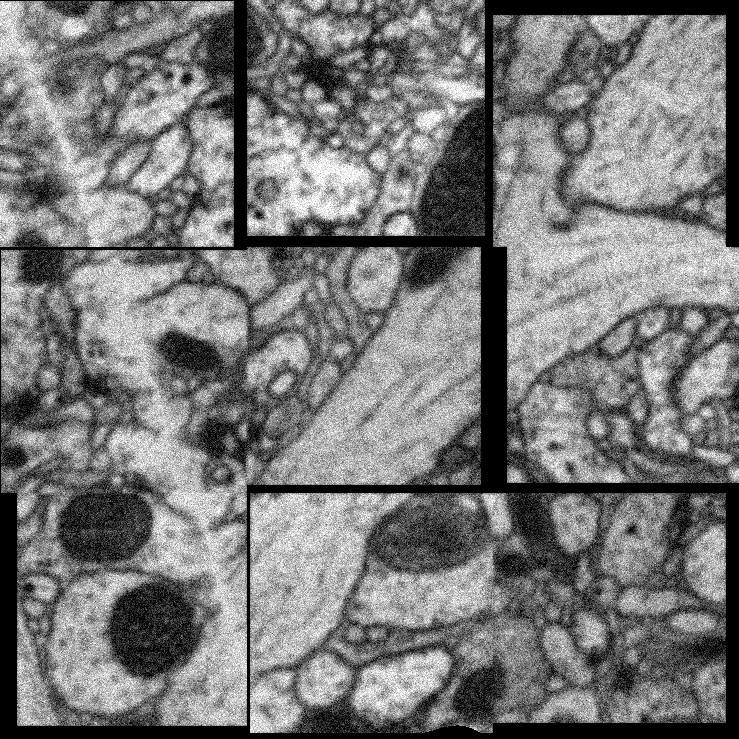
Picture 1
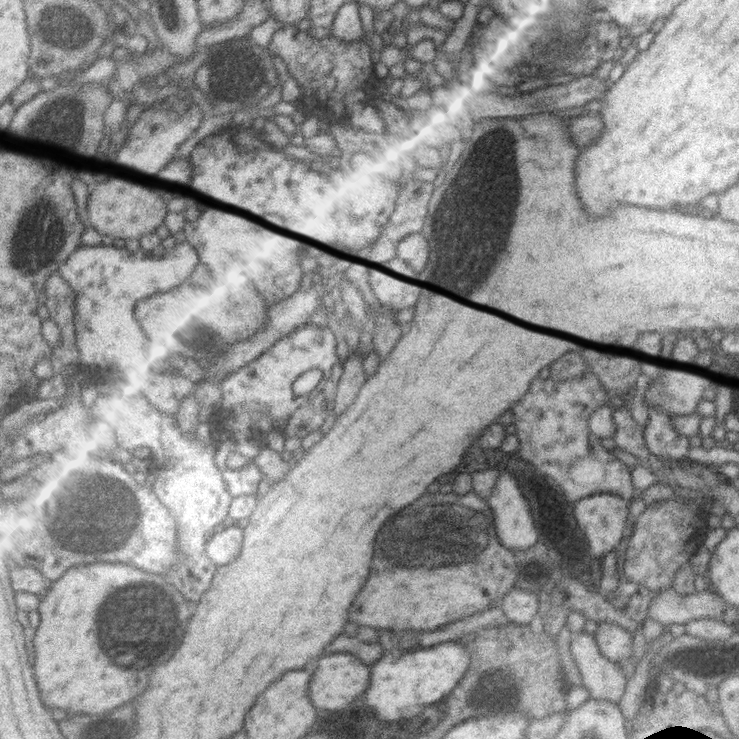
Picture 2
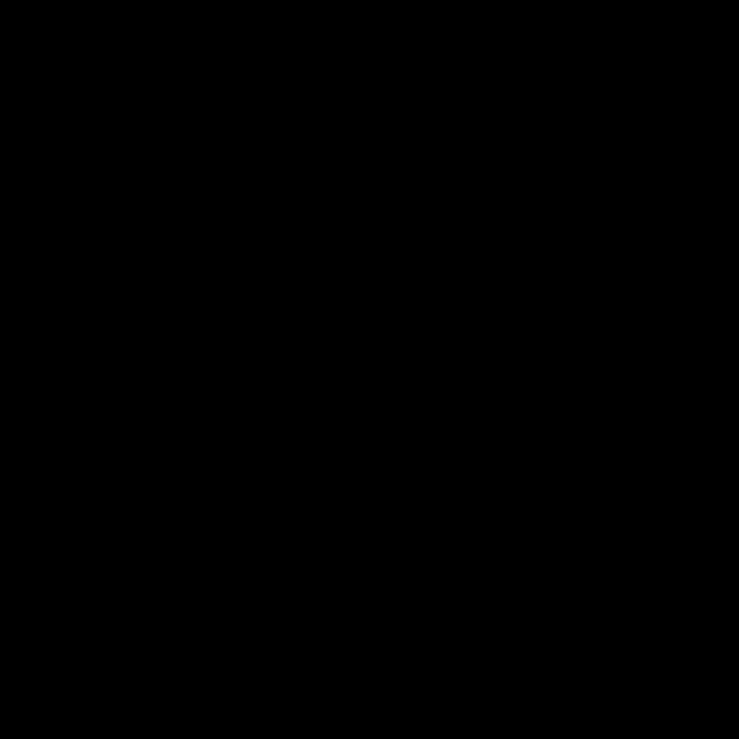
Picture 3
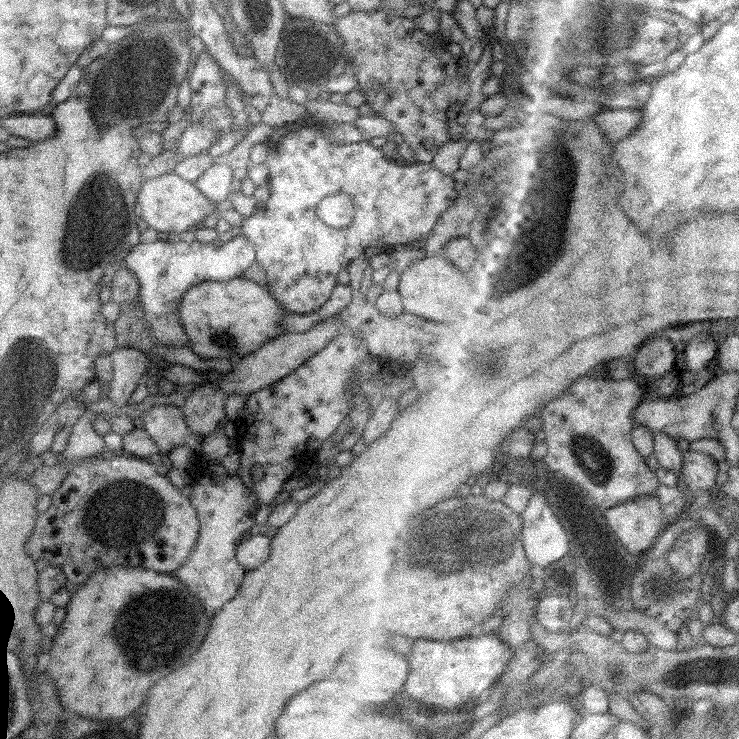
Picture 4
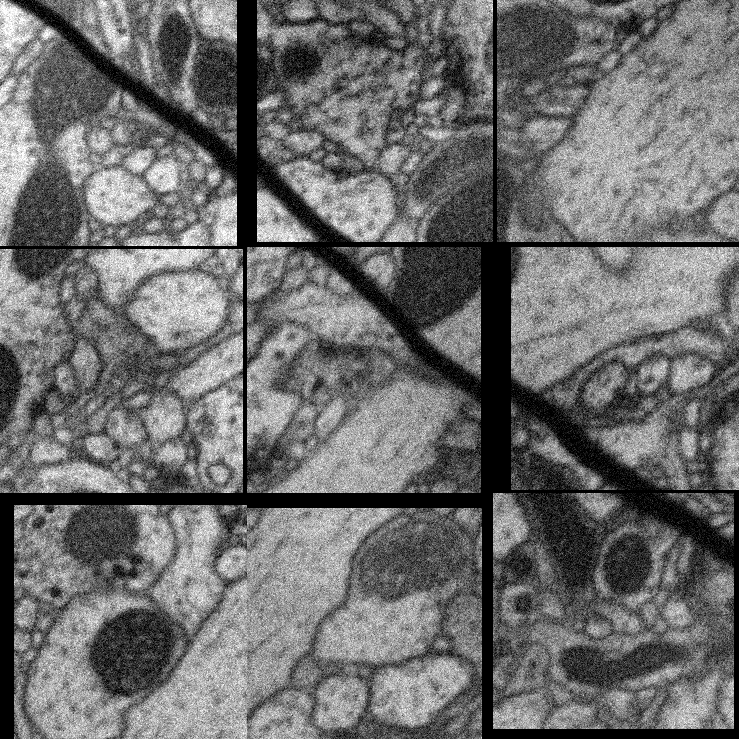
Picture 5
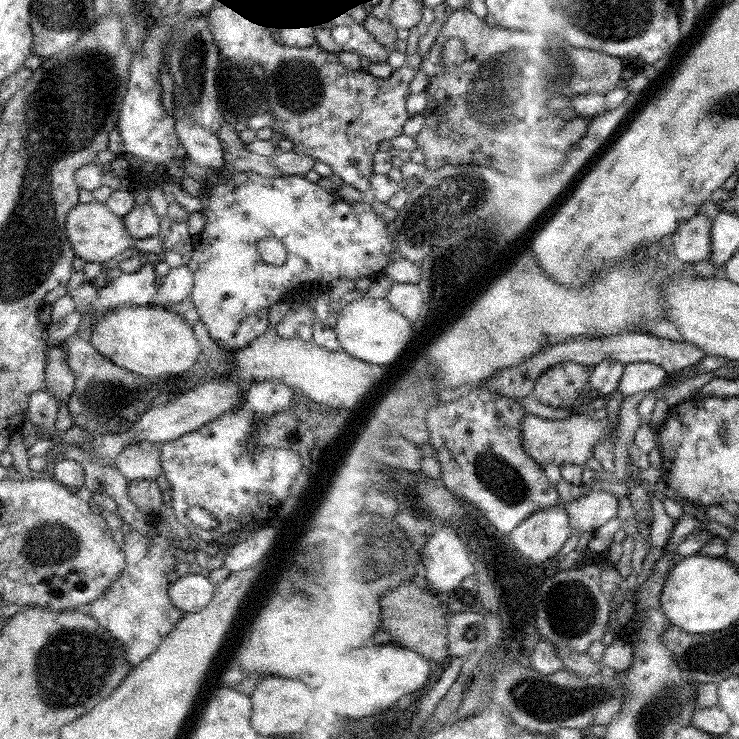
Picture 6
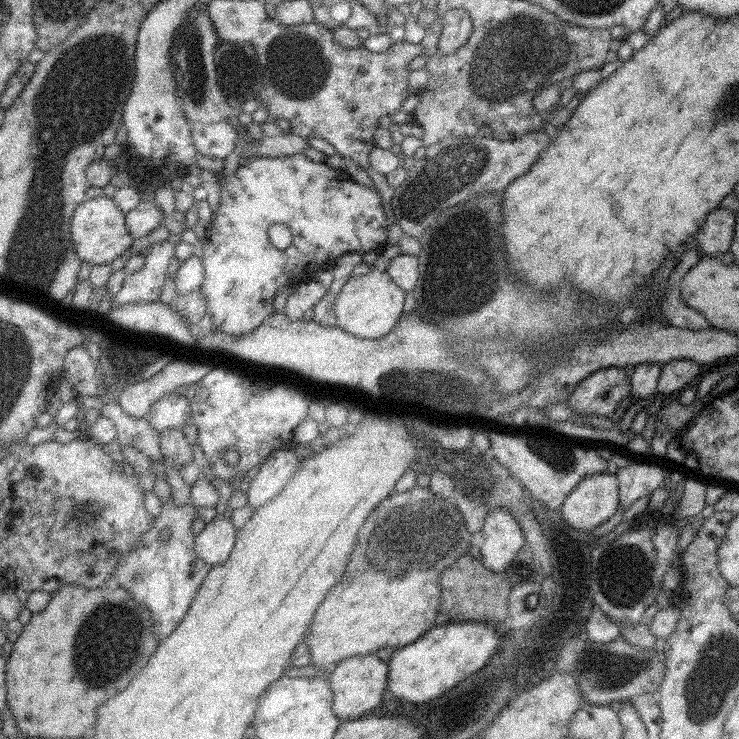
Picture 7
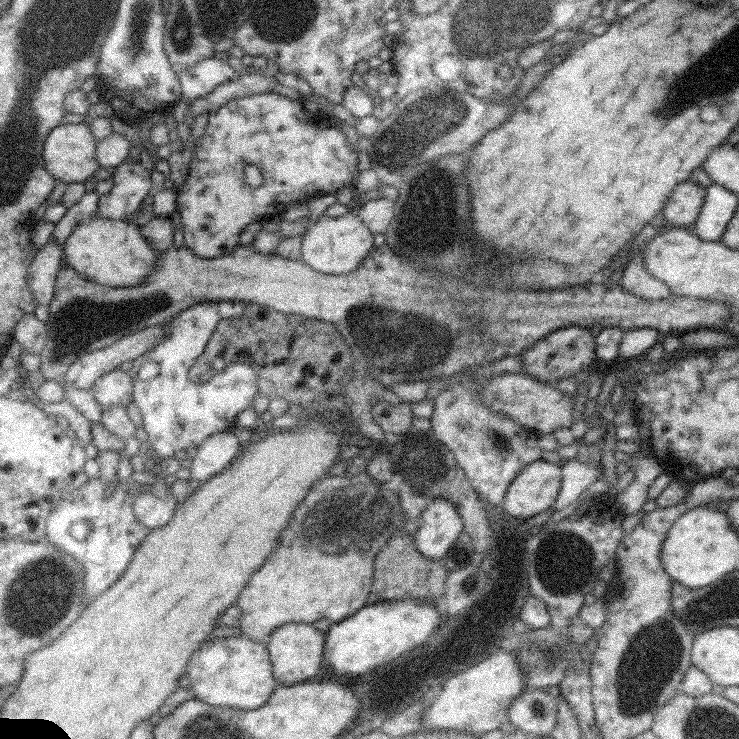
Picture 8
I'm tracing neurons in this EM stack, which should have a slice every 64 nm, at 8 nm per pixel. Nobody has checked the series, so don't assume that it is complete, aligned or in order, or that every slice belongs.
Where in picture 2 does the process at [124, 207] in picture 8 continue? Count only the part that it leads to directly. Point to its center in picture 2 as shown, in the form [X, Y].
[109, 284]

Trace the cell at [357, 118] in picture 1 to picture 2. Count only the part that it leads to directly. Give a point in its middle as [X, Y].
[327, 69]

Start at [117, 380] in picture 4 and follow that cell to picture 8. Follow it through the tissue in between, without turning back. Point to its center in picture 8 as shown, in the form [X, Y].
[43, 274]

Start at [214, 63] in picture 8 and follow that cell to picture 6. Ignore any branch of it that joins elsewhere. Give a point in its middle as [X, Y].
[204, 148]

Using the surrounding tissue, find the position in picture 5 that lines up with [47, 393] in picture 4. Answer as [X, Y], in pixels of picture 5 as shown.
[4, 403]

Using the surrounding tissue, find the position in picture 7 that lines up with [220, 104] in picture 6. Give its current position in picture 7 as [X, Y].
[220, 88]

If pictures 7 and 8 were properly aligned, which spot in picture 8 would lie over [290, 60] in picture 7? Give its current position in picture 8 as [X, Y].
[274, 1]

